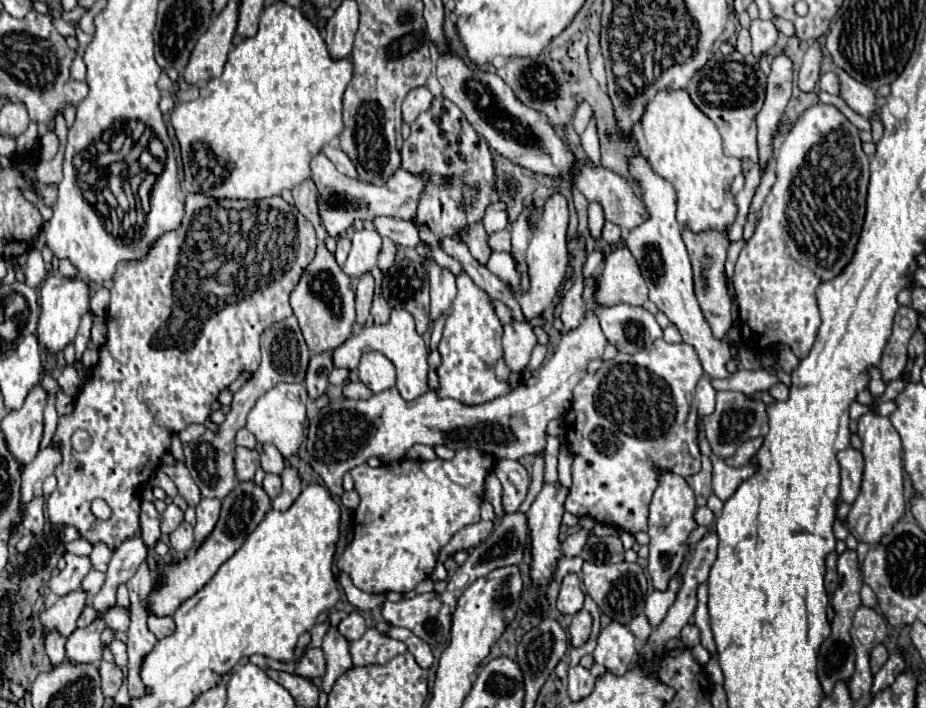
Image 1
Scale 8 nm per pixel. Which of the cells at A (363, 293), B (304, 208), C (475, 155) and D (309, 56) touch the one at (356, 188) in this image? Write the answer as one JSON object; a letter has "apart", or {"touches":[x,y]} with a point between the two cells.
{"A":"apart","B":{"touches":[318,207]},"C":{"touches":[420,191]},"D":{"touches":[310,161]}}

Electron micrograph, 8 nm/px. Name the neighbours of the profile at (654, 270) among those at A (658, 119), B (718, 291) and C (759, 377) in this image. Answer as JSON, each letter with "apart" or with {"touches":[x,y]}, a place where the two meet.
{"A":{"touches":[669,183]},"B":{"touches":[694,293]},"C":{"touches":[721,378]}}

